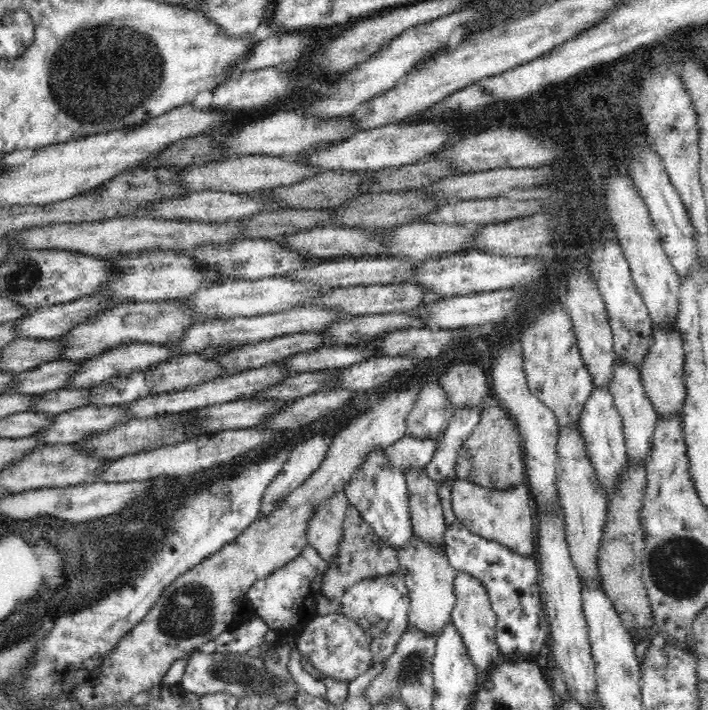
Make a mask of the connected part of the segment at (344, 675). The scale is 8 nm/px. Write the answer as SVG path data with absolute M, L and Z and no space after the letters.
M342 612L316 614L303 631L294 637L297 651L301 653L301 656L308 654L310 663L314 665L314 669L322 673L322 677L326 675L349 683L372 667L370 641L364 629L356 621L344 616Z

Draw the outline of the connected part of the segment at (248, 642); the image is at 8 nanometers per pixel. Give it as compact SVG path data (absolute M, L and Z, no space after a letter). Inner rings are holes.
M251 613L239 627L222 631L222 634L214 639L215 651L219 655L222 653L242 654L259 647L271 637L272 631L264 619L258 614Z

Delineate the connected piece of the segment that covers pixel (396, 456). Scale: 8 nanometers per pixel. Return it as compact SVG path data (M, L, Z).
M406 434L392 446L386 447L386 457L390 459L390 467L406 472L411 468L425 468L430 464L438 444L442 438L417 438Z

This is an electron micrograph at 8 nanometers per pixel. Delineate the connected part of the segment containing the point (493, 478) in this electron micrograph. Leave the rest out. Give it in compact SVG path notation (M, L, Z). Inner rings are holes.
M500 404L488 406L481 412L481 419L474 432L458 449L455 462L457 478L489 489L504 490L526 482L524 449L516 422Z

